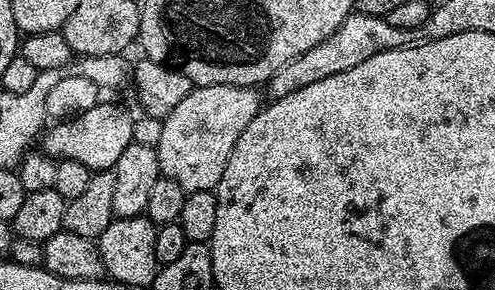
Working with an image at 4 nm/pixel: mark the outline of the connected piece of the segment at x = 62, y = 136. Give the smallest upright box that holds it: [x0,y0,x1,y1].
[39,100,134,172]

